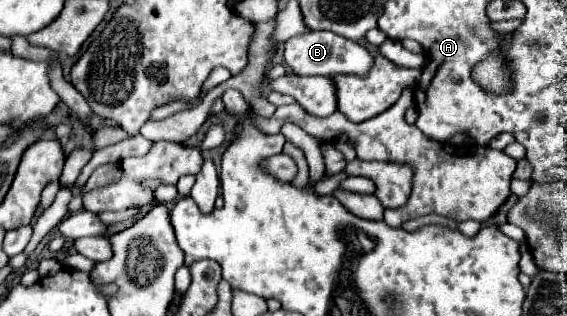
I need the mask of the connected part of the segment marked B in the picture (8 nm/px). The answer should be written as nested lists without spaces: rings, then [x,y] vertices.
[[[306,32],[290,38],[284,44],[284,60],[300,76],[330,76],[330,74],[358,74],[366,76],[372,66],[372,56],[364,46],[334,32]]]

